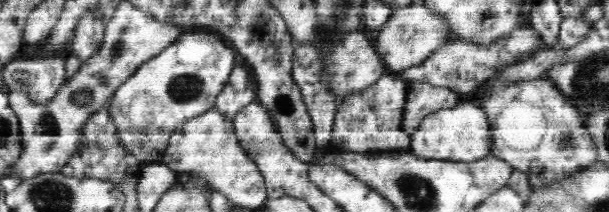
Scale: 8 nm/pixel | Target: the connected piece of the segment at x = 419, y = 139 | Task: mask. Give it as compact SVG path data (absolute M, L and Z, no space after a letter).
M461 102L453 108L429 114L410 135L410 150L417 158L435 158L451 162L473 162L490 155L492 129L488 116L475 102Z

